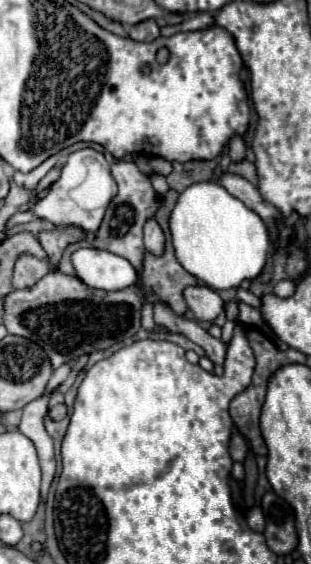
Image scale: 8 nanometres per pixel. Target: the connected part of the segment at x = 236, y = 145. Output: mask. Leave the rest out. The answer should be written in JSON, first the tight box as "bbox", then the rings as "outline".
{"bbox":[229,136,245,162],"outline":[[[235,136],[229,144],[229,158],[233,162],[243,162],[245,160],[245,144],[243,144],[243,138]]]}

